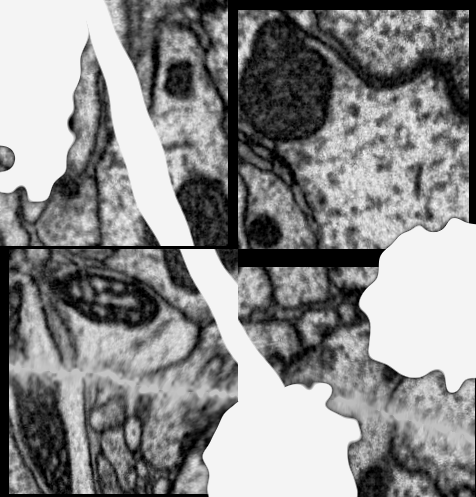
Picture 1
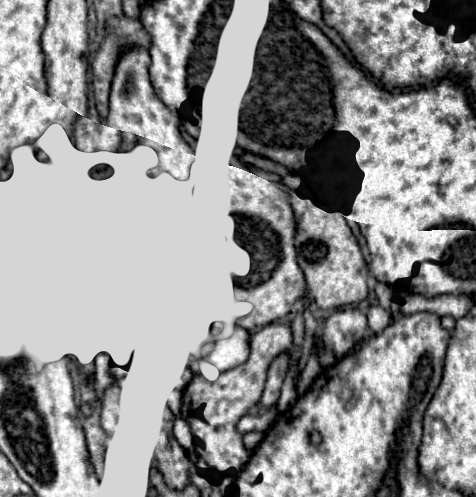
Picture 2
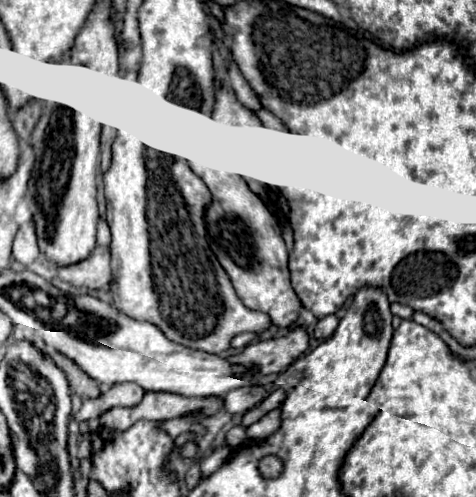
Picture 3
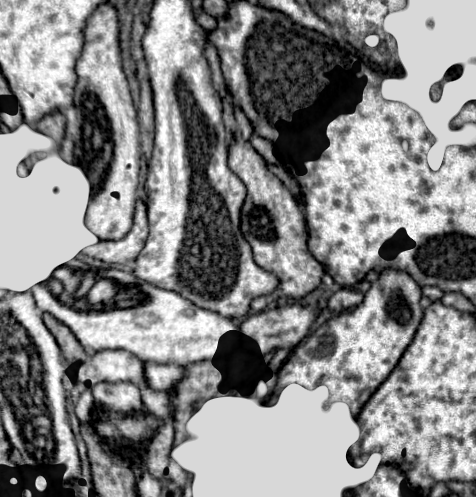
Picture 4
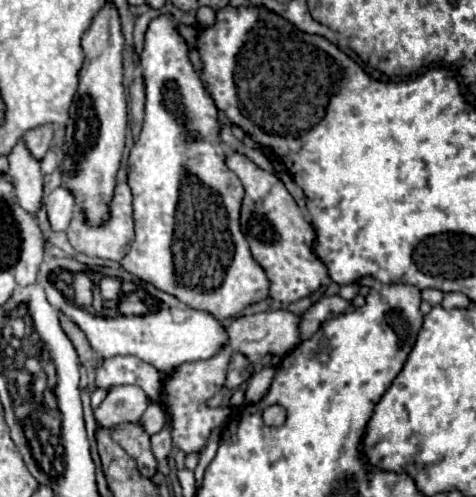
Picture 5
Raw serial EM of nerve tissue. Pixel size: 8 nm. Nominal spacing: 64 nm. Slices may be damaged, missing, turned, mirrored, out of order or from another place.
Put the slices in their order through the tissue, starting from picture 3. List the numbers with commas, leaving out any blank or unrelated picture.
3, 4, 5, 1, 2

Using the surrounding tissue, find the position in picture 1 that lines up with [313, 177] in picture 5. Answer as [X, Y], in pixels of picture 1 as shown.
[312, 174]

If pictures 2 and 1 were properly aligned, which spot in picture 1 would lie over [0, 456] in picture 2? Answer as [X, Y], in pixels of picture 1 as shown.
[23, 474]

